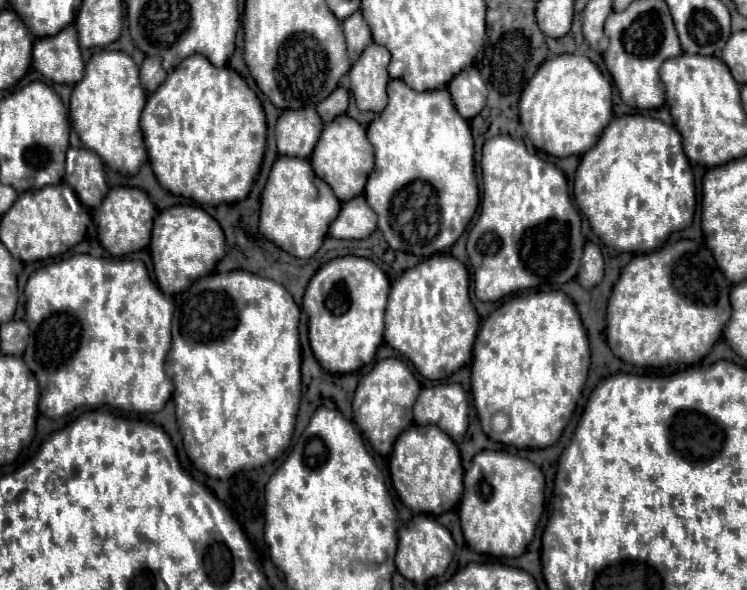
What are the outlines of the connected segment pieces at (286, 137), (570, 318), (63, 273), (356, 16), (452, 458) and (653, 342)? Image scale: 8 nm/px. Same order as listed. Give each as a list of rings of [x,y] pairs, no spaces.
[[[314,108],[286,110],[276,124],[278,154],[308,158],[320,138],[324,124]]]
[[[560,290],[516,294],[480,326],[473,349],[472,396],[484,432],[516,448],[548,448],[558,442],[572,418],[590,370],[590,342],[574,302]]]
[[[74,254],[30,274],[24,288],[30,340],[24,362],[36,374],[42,396],[40,414],[60,418],[80,406],[114,406],[128,412],[160,412],[172,396],[172,382],[164,372],[164,360],[172,344],[173,302],[150,278],[142,260],[94,258]]]
[[[354,12],[348,20],[342,22],[344,34],[346,34],[346,44],[348,44],[348,56],[352,62],[358,60],[360,52],[372,42],[372,32],[362,16],[362,12]]]
[[[414,424],[398,436],[390,458],[390,476],[404,506],[408,506],[416,514],[440,516],[452,510],[462,496],[464,468],[460,462],[460,452],[450,436],[446,432],[440,432],[440,428],[436,426]]]
[[[678,240],[656,252],[638,254],[620,272],[608,300],[608,346],[634,366],[696,364],[712,350],[728,322],[728,292],[728,280],[700,242]]]

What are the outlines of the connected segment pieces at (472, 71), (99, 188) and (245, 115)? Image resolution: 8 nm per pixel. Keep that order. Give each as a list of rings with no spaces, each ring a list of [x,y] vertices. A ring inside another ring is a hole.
[[[466,68],[464,72],[456,74],[452,78],[452,82],[448,84],[448,90],[456,104],[456,110],[466,120],[472,120],[474,116],[478,116],[486,104],[488,88],[486,88],[486,82],[482,80],[478,68]]]
[[[68,148],[64,182],[70,184],[86,208],[100,206],[108,192],[104,164],[94,152],[88,152],[86,148]]]
[[[188,56],[166,82],[148,98],[140,120],[148,158],[158,182],[172,194],[194,200],[200,206],[232,204],[250,194],[266,148],[266,118],[258,96],[232,68],[214,68],[204,56]]]

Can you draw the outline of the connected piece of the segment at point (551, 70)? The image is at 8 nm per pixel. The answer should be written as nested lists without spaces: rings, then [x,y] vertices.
[[[578,54],[548,58],[532,76],[520,96],[520,122],[532,144],[558,158],[580,156],[606,128],[612,118],[612,88],[592,60]]]

